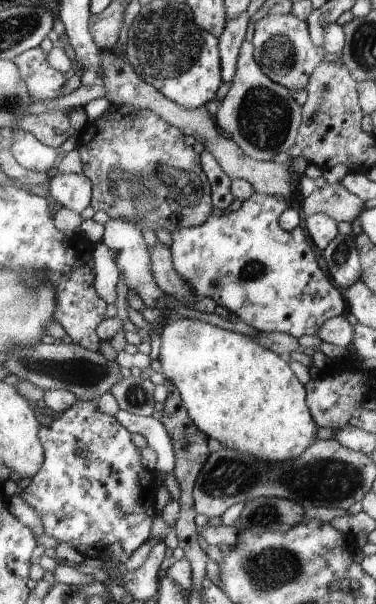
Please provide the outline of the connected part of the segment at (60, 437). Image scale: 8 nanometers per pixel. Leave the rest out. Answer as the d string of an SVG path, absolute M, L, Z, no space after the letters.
M77 399L77 402L73 404L68 410L65 410L60 415L54 415L53 420L50 420L47 424L42 425L42 444L46 444L46 468L42 468L38 471L37 475L31 478L28 487L20 492L21 496L34 510L39 514L44 532L48 536L53 536L56 540L66 542L69 546L72 546L74 550L77 550L85 558L98 558L103 561L114 561L115 563L126 562L140 545L143 545L148 538L150 538L150 526L152 526L154 516L156 516L156 509L154 508L154 492L152 486L154 486L154 479L156 474L152 474L152 471L146 472L142 462L140 462L140 450L130 442L130 432L126 430L120 424L114 415L107 415L98 411L97 401L83 401Z

